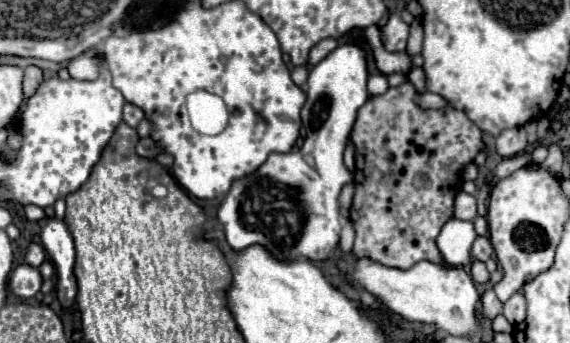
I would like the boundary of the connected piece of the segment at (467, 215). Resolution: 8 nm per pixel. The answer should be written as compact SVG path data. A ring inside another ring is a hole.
M460 191L454 199L454 217L462 221L472 221L476 217L476 199L474 195L468 195Z

